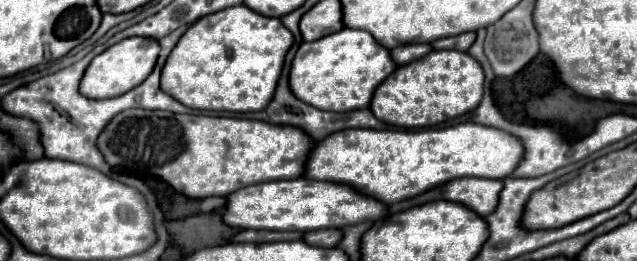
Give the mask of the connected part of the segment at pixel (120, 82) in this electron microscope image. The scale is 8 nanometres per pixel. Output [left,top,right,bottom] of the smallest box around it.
[80,37,160,99]

